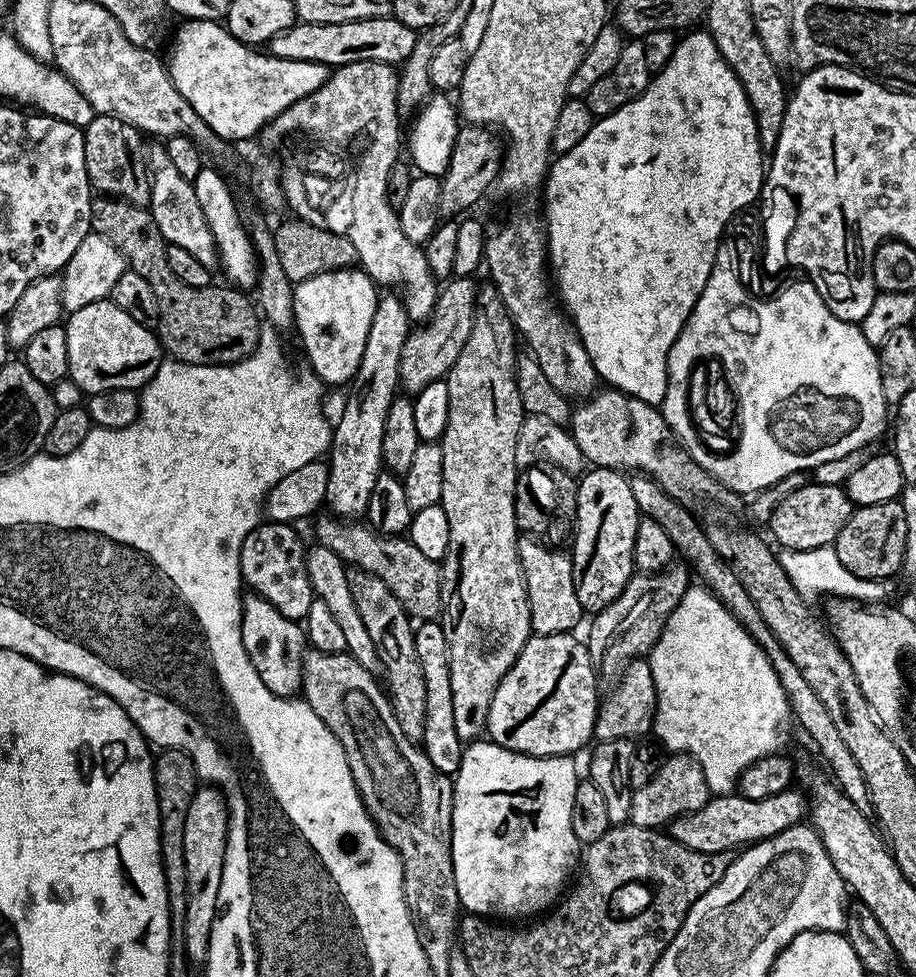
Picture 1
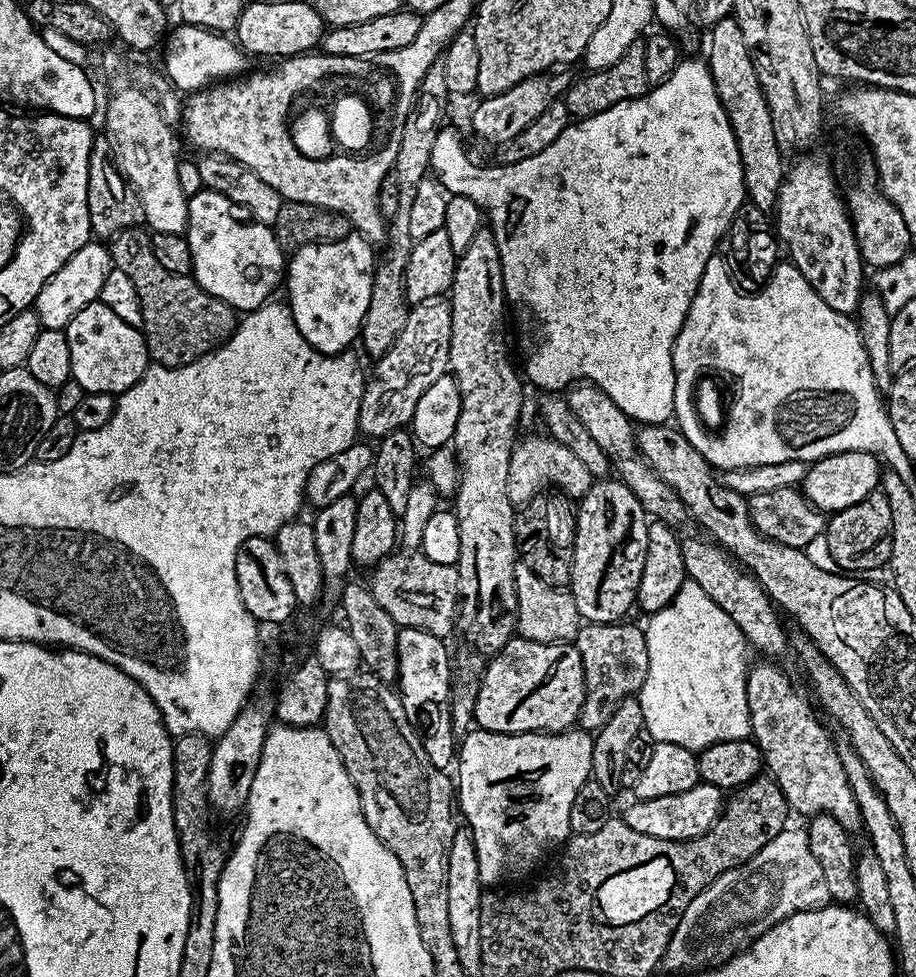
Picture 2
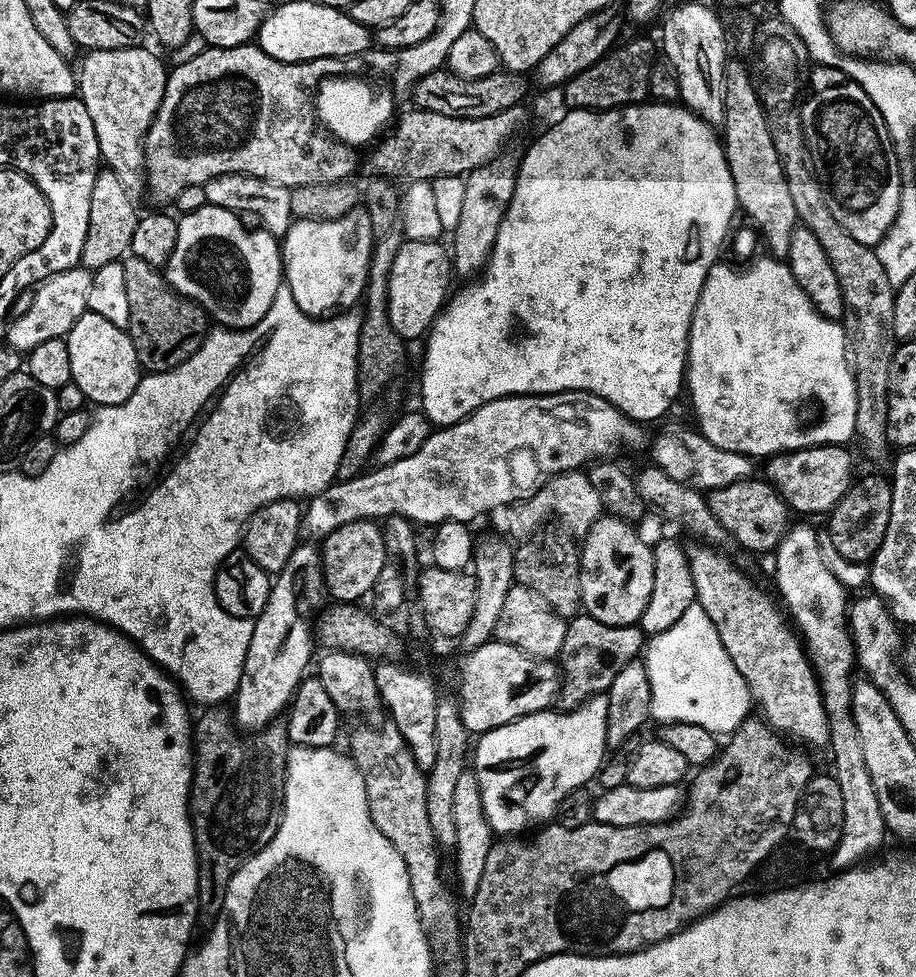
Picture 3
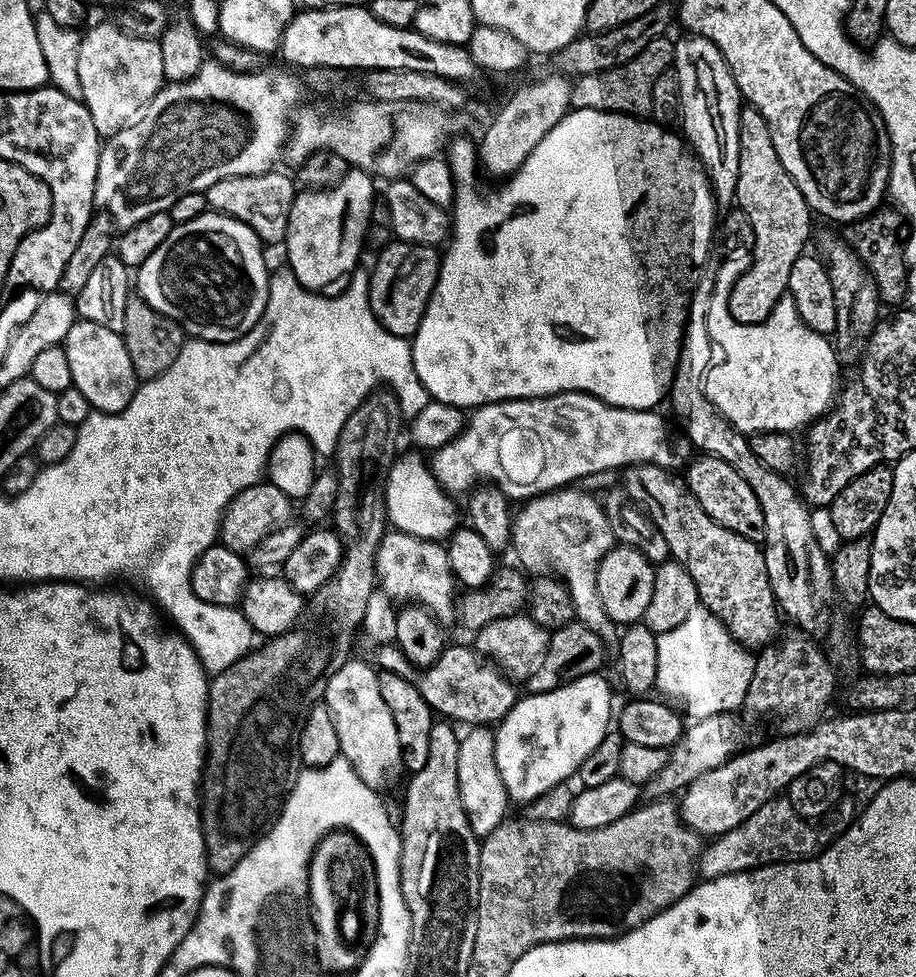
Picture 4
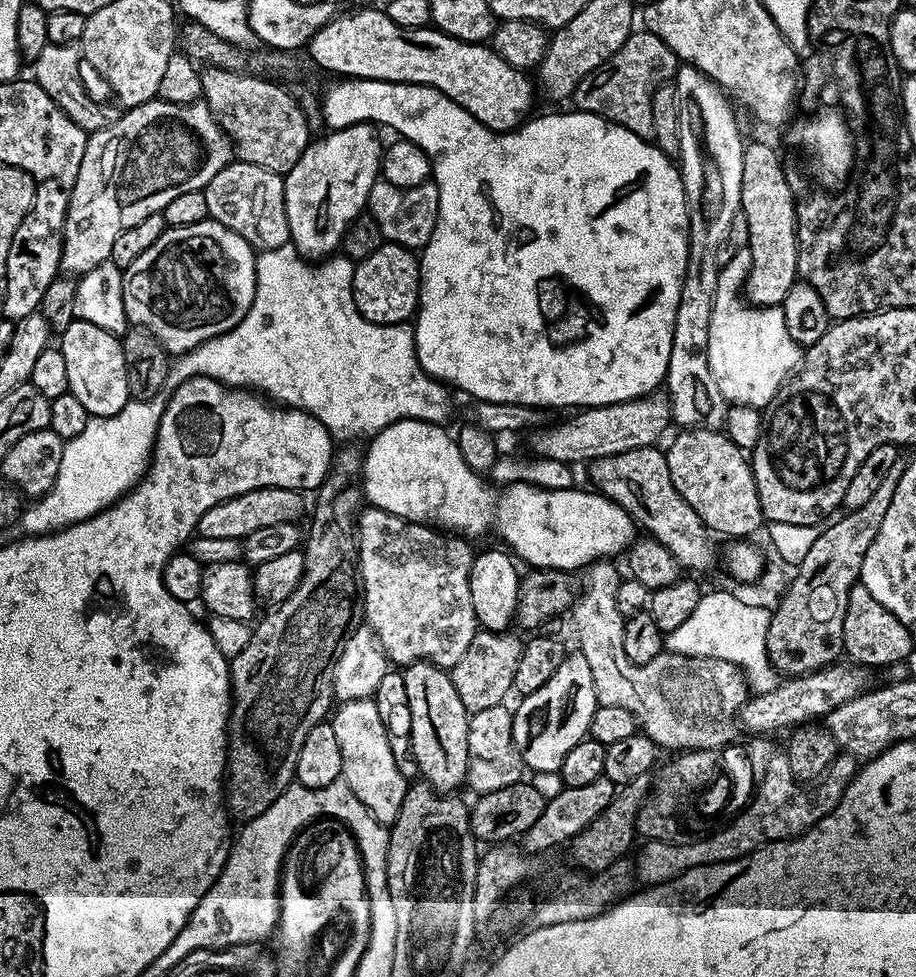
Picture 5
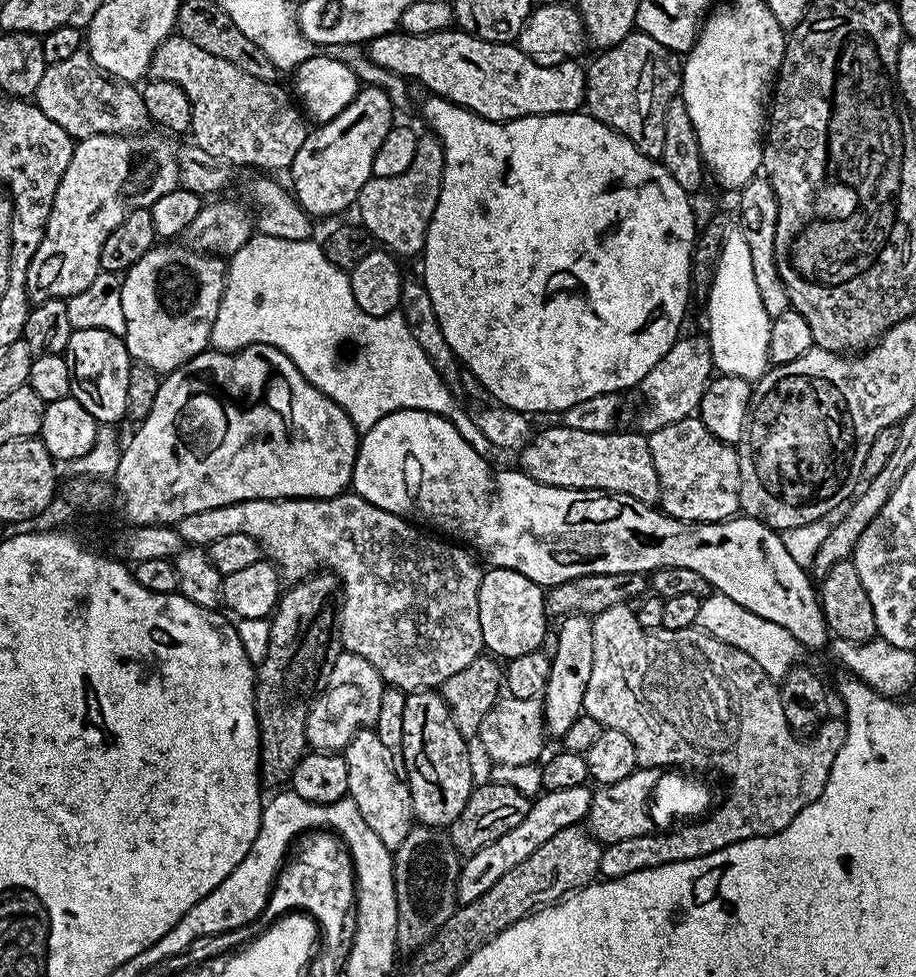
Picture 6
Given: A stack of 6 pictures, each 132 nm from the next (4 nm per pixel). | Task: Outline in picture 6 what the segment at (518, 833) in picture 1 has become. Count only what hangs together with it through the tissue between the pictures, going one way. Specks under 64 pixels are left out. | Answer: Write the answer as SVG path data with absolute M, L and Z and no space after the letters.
M566 616L559 621L560 629L555 629L556 652L551 653L552 665L550 666L550 682L546 686L542 703L544 705L544 727L549 737L563 738L566 730L574 726L574 722L582 715L586 682L590 682L590 670L594 670L594 630L592 621L587 616Z

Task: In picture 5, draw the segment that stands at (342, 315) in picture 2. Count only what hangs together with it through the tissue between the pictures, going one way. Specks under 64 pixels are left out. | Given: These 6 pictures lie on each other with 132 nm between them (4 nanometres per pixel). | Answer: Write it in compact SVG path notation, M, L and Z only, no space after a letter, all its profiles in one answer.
M368 122L329 131L323 138L313 139L298 158L298 162L294 162L292 169L283 173L290 243L309 261L316 262L321 258L331 257L343 245L346 230L367 209L370 190L380 176L382 143L380 144L375 131L377 129Z

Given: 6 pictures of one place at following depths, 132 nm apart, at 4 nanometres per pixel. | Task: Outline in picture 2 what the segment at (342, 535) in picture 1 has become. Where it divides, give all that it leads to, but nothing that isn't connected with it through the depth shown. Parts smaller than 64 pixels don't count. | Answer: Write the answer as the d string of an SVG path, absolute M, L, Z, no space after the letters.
M393 554L371 569L370 587L378 606L394 618L400 628L417 628L441 638L454 632L460 602L458 574L451 564L430 562L422 554Z

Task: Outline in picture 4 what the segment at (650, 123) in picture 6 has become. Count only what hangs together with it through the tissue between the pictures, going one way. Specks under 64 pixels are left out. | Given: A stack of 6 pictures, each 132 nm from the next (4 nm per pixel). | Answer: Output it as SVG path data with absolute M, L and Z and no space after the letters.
M667 35L654 38L628 62L614 66L612 69L598 70L597 73L586 73L585 76L575 77L570 90L572 108L647 117L650 113L650 97L654 91L654 78L658 78L658 74L669 71L675 59L675 43Z

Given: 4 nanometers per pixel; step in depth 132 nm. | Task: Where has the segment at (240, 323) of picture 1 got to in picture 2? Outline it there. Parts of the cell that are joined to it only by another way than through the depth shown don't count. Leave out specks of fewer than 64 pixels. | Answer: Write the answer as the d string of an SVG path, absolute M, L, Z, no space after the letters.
M143 227L127 228L112 237L110 251L114 267L134 284L142 310L144 341L155 363L164 368L181 368L231 338L238 323L234 309L202 290L191 275L165 270L154 258L151 235Z

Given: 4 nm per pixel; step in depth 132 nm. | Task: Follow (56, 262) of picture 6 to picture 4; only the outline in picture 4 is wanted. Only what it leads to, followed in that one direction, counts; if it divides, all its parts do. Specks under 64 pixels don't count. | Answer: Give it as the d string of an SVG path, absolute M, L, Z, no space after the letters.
M206 62L200 67L198 74L194 78L183 80L177 84L165 83L158 95L152 99L147 108L145 108L132 123L127 124L122 130L118 130L103 141L100 157L98 158L96 185L94 186L95 207L109 212L109 214L112 215L112 221L116 223L117 229L123 230L134 226L134 222L142 222L142 218L150 218L150 214L168 212L172 204L185 194L196 192L205 193L214 182L220 181L224 177L245 176L250 173L271 171L277 165L275 162L279 156L281 159L285 146L288 143L288 137L290 135L290 116L288 120L288 112L292 111L293 113L301 103L302 99L300 99L300 96L304 84L302 80L300 82L296 75L286 70L264 71L265 70L257 70L238 73L217 62Z

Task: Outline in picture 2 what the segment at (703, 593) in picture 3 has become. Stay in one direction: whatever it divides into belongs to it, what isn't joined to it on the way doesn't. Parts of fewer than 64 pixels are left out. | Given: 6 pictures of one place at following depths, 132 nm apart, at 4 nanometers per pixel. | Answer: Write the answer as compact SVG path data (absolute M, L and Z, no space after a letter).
M753 663L748 669L746 682L746 702L748 703L748 726L751 739L756 741L760 752L764 755L764 768L767 775L776 781L782 790L789 809L793 813L801 812L804 818L813 816L832 816L846 830L861 827L860 811L854 802L854 794L850 790L850 782L846 782L846 772L842 770L842 762L838 762L838 750L835 739L824 729L822 721L816 717L817 709L813 701L803 696L792 685L792 680L779 668L779 663Z

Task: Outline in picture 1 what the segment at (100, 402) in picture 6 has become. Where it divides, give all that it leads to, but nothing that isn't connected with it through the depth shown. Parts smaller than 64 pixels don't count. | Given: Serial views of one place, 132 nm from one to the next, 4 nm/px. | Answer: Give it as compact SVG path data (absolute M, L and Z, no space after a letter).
M111 299L90 302L90 306L82 306L82 310L71 313L64 324L66 330L66 358L68 359L67 379L72 380L85 394L102 390L118 390L119 388L143 389L154 378L162 359L160 337L153 329L142 326L142 322L134 322L126 310L112 303Z

